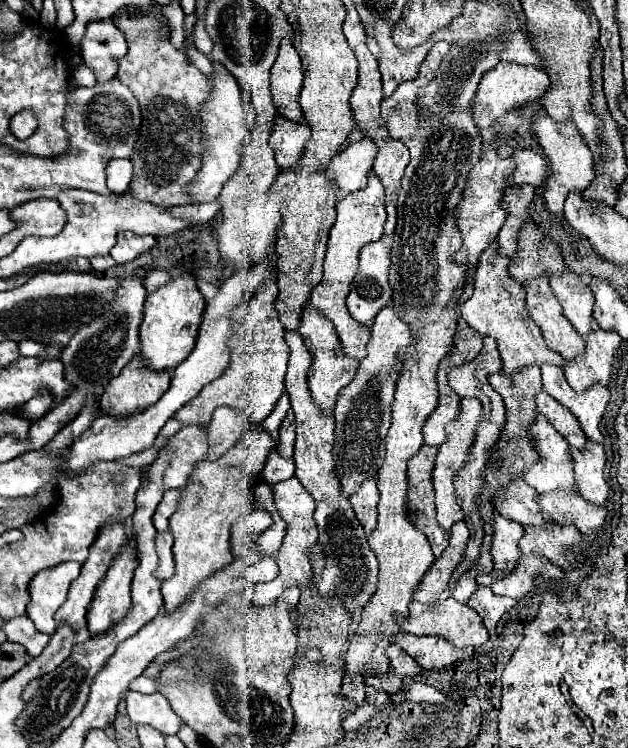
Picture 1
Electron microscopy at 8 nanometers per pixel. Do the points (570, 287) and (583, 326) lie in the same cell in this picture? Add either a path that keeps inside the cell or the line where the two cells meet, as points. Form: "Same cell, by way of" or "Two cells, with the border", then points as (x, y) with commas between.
Same cell, by way of (579, 307)

